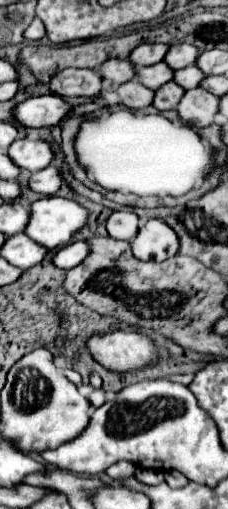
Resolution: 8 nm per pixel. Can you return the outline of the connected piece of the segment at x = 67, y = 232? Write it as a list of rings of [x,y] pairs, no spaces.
[[[58,196],[42,198],[30,206],[30,222],[26,234],[46,248],[60,248],[80,232],[88,222],[88,210],[76,200]]]

